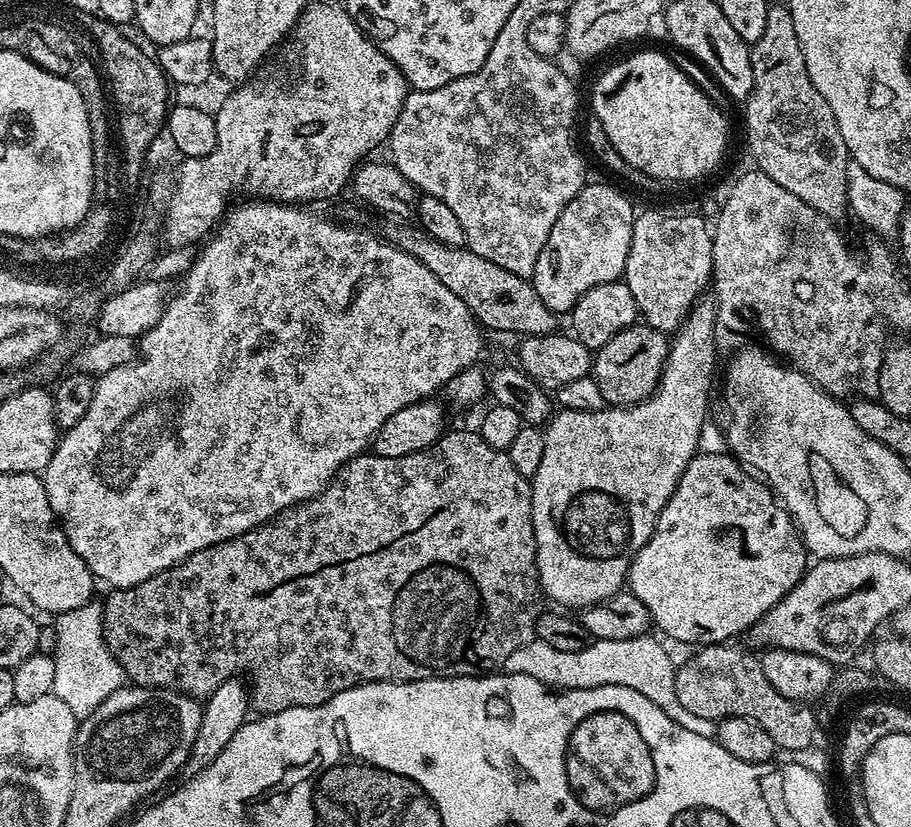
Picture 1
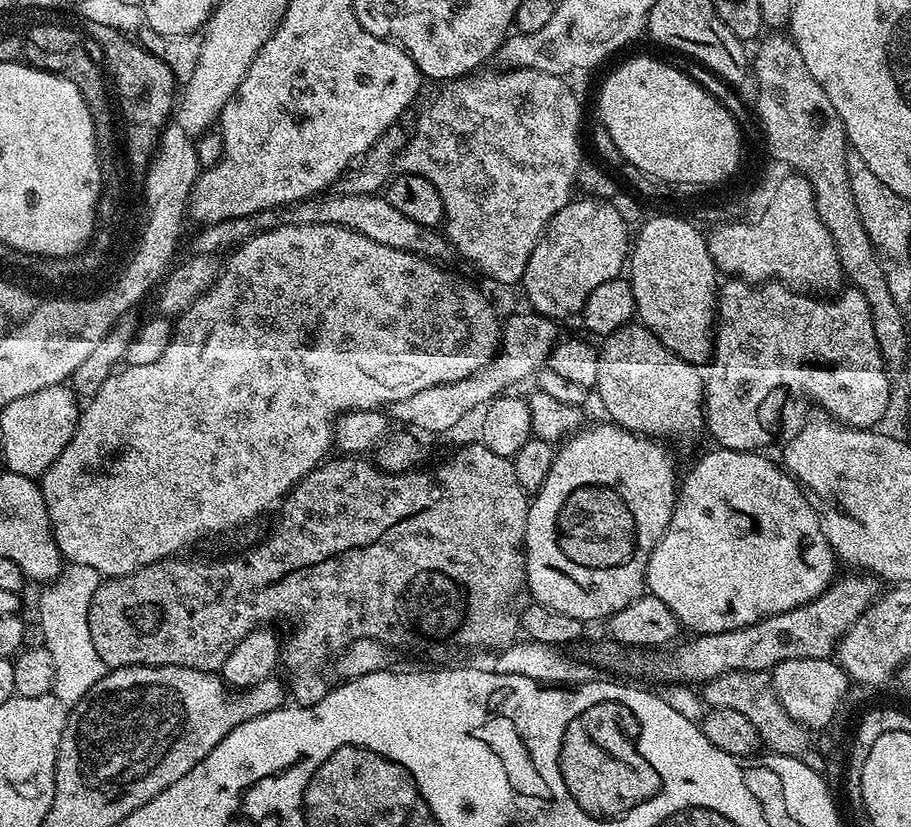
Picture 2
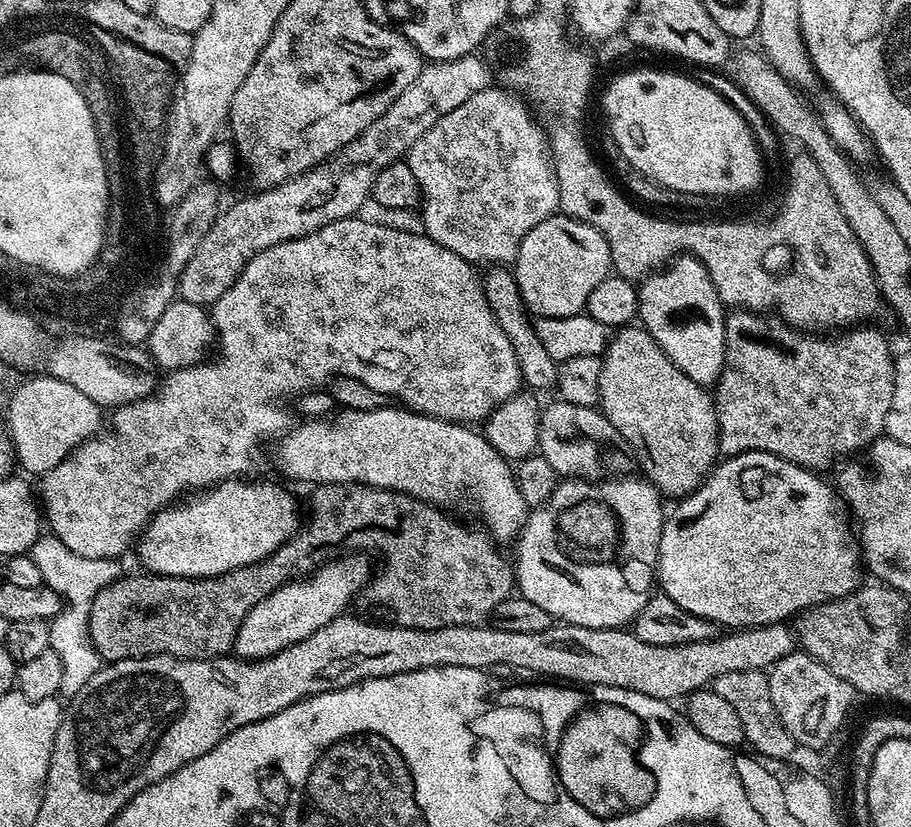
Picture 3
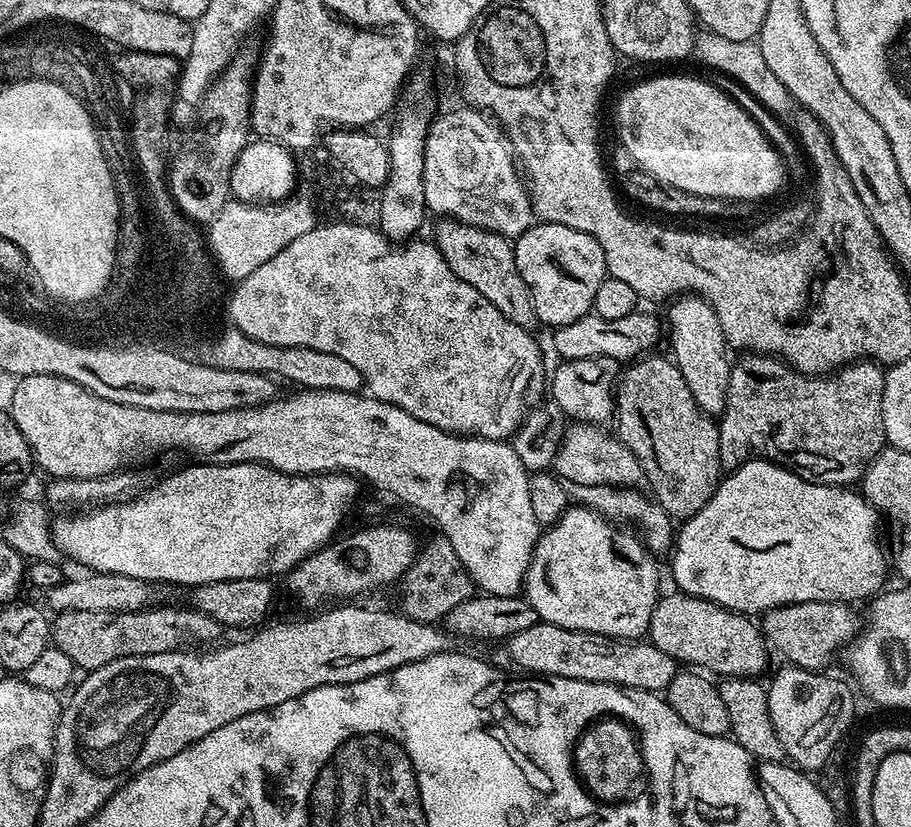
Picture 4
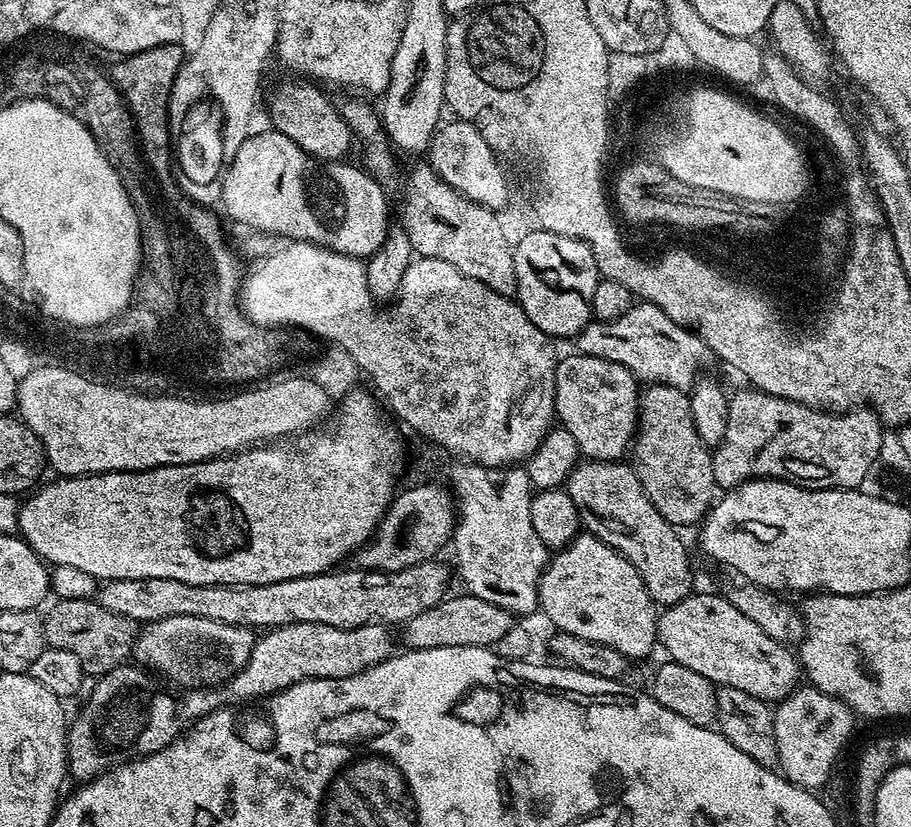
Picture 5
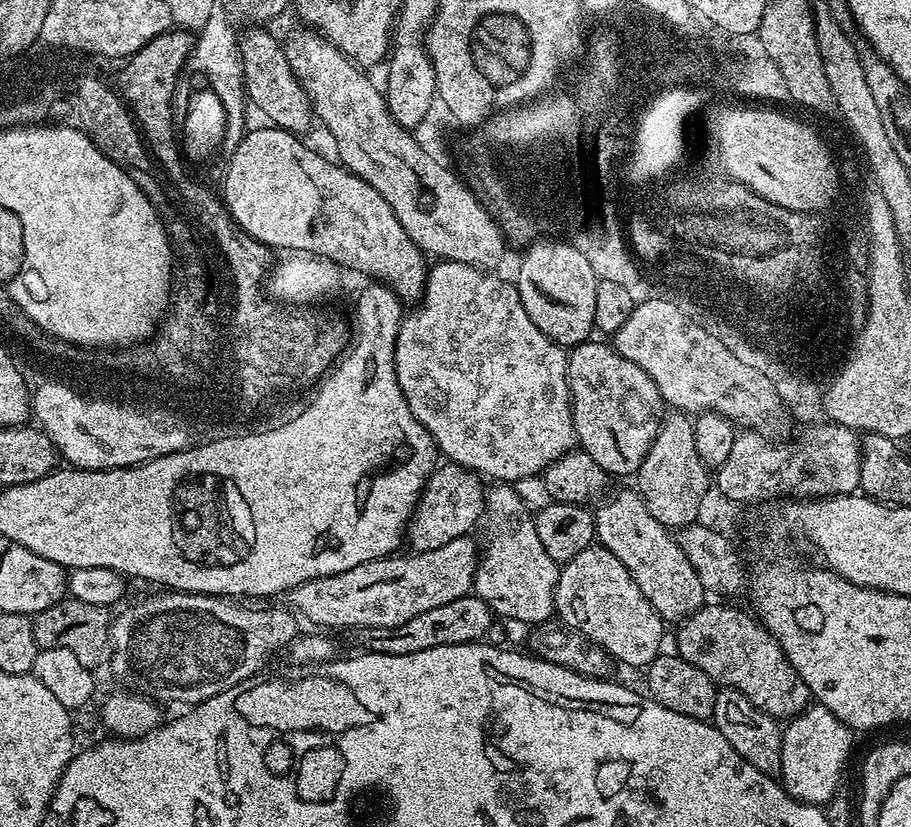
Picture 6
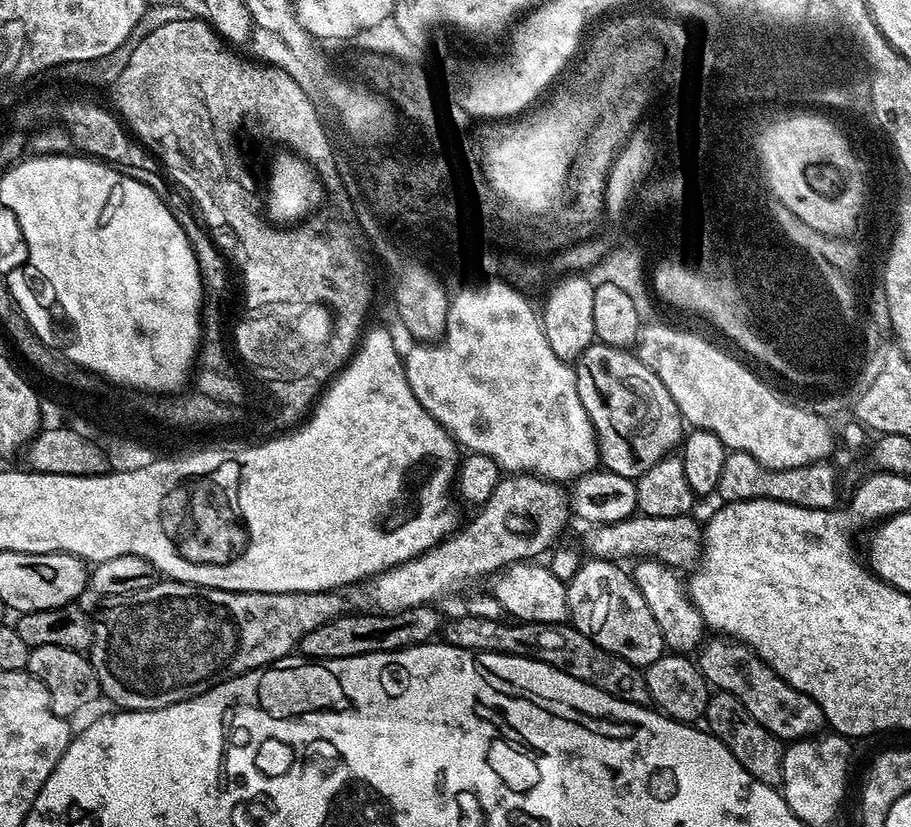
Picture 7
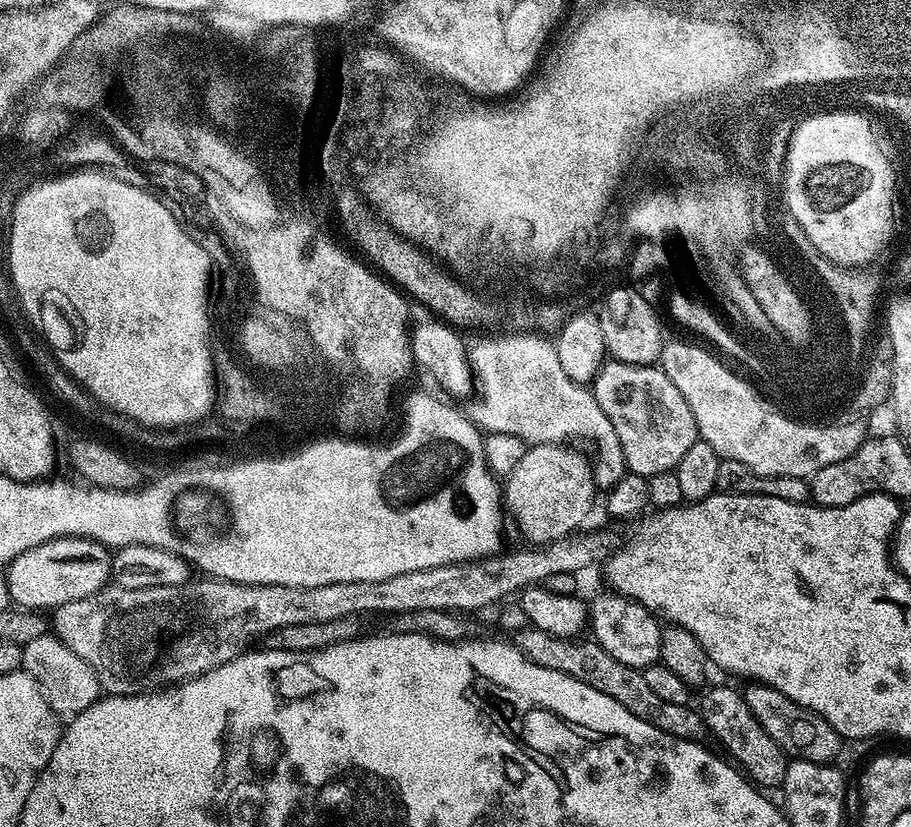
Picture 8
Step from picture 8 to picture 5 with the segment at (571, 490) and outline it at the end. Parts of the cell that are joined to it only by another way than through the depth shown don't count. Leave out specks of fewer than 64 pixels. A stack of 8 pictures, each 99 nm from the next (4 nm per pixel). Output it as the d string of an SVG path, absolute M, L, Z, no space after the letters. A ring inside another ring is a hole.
M440 558L424 560L418 566L397 572L367 572L364 568L350 566L346 572L329 570L316 576L269 584L198 586L170 578L109 580L99 585L98 602L110 610L110 614L118 614L123 620L133 622L194 614L253 630L271 630L302 622L339 628L357 628L367 624L400 626L405 620L414 618L414 614L422 614L422 610L430 610L430 606L445 599L449 591L448 568L442 561Z

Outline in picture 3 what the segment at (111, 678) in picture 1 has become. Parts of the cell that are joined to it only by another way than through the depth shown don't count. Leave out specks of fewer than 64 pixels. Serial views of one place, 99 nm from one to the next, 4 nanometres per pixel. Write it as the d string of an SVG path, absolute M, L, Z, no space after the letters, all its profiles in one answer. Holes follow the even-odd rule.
M51 534L41 535L29 549L28 555L41 571L44 586L60 595L64 603L60 613L48 625L48 647L54 650L54 654L58 654L58 659L62 662L60 696L71 698L78 694L78 690L82 690L82 686L86 686L86 682L90 682L90 678L94 678L94 674L98 674L102 666L100 656L89 638L88 615L92 609L92 599L97 593L103 591L105 586L112 585L124 574L120 564L122 562L118 558L85 558L67 549L61 539Z

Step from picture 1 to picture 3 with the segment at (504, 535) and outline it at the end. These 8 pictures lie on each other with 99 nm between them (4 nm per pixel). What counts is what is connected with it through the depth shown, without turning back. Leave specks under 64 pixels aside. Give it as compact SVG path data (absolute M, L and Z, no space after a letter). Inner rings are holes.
M318 484L311 489L312 497L308 500L308 512L306 508L306 519L296 529L296 533L287 540L274 554L254 562L250 566L242 566L238 570L230 570L221 576L207 576L206 578L186 578L185 576L158 576L155 574L143 574L144 576L129 576L124 574L112 585L105 586L104 590L97 593L92 599L92 609L88 615L88 634L92 640L96 653L101 661L111 662L113 660L137 660L139 656L173 656L179 660L214 660L218 656L227 656L232 652L232 643L238 634L238 626L242 626L242 618L250 614L250 610L262 598L268 594L274 594L280 586L290 583L292 580L299 580L312 575L317 568L327 564L337 557L350 552L361 554L373 554L381 552L384 555L384 569L377 571L369 580L368 585L362 593L362 601L373 612L371 615L377 621L385 624L394 624L398 628L417 628L418 630L438 630L446 626L462 626L463 624L483 624L495 613L496 607L507 600L514 592L514 564L500 553L501 545L483 527L467 528L456 520L451 520L445 509L437 508L434 504L428 504L425 500L415 500L401 492L392 492L389 488L375 488L369 484Z

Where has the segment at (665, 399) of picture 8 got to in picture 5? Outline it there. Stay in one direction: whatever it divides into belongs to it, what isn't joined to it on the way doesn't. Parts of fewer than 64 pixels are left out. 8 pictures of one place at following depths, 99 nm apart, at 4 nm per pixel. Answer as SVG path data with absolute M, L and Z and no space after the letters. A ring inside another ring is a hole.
M571 354L559 361L556 366L556 410L554 413L555 419L559 421L563 428L570 434L574 434L574 442L578 442L581 453L589 461L623 461L624 455L629 455L630 449L634 444L634 437L638 431L638 421L640 419L640 394L641 389L636 388L638 378L626 366L622 366L618 362L610 362L606 358L594 358L593 356L582 356L579 354Z

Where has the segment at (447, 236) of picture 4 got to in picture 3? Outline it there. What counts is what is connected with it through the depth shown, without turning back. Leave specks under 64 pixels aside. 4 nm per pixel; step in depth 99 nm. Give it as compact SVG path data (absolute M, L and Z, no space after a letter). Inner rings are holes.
M492 266L485 272L488 273L483 273L482 283L486 300L490 310L494 310L494 318L498 318L498 326L502 326L506 338L510 338L510 346L514 346L514 354L518 358L520 366L521 381L532 390L548 387L551 389L556 383L558 362L554 358L550 358L550 354L546 354L546 346L542 346L541 340L538 339L533 317L530 315L528 307L524 305L515 275L504 266Z

